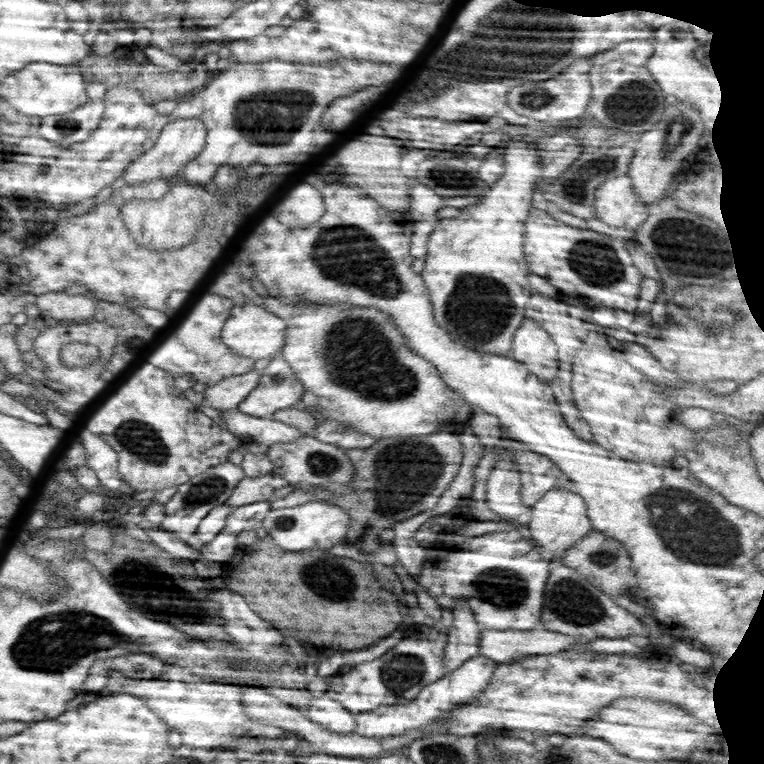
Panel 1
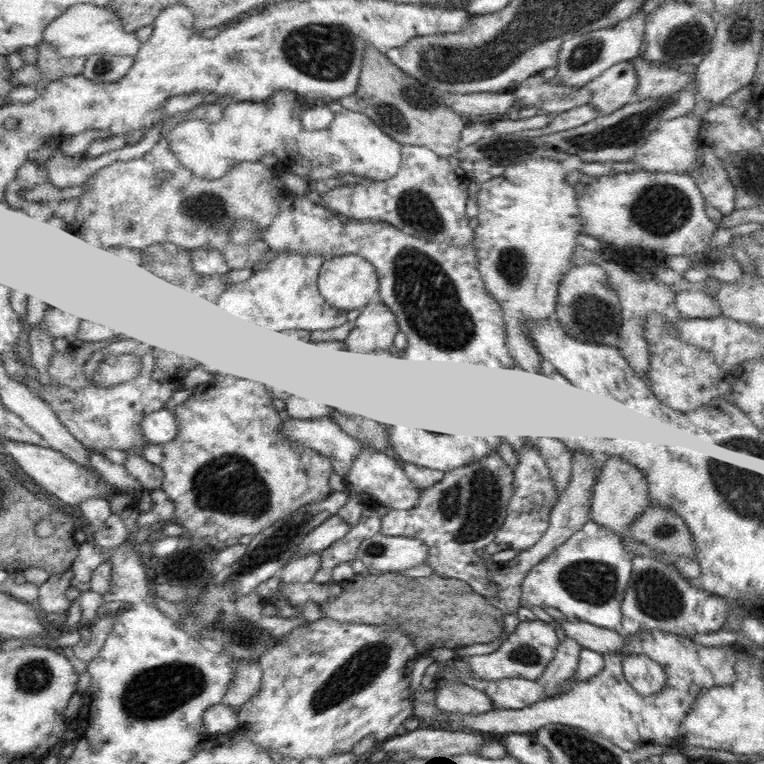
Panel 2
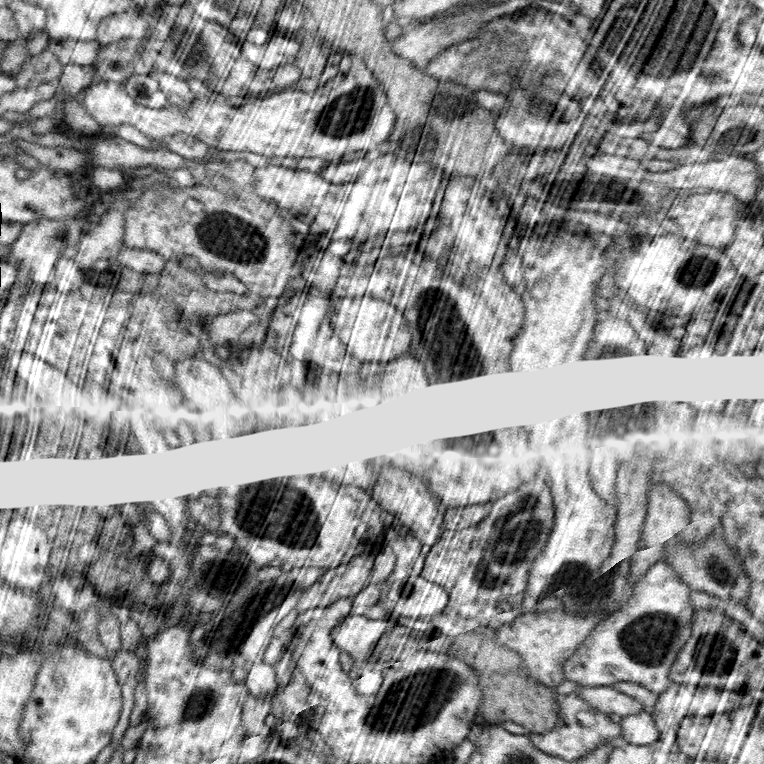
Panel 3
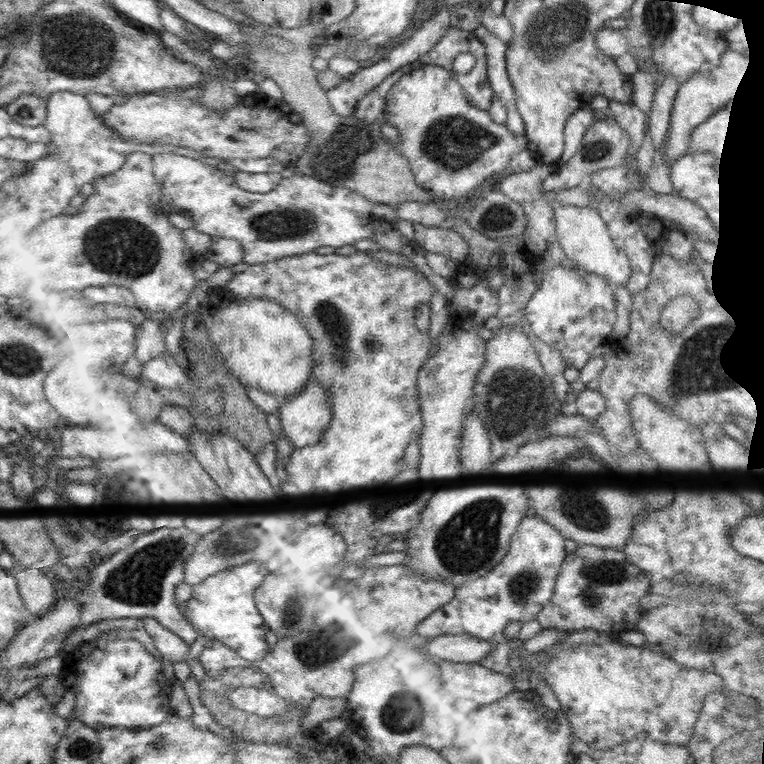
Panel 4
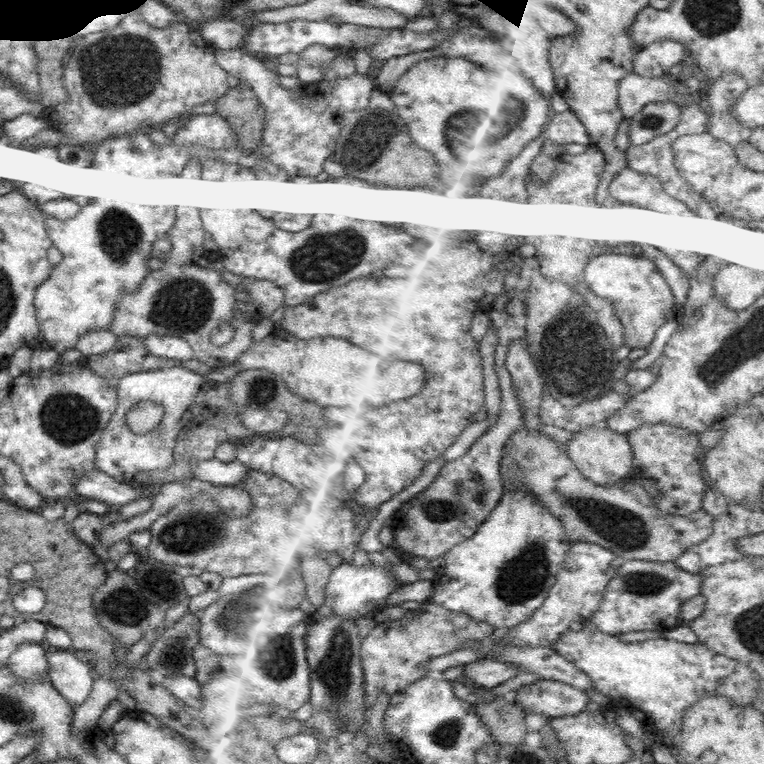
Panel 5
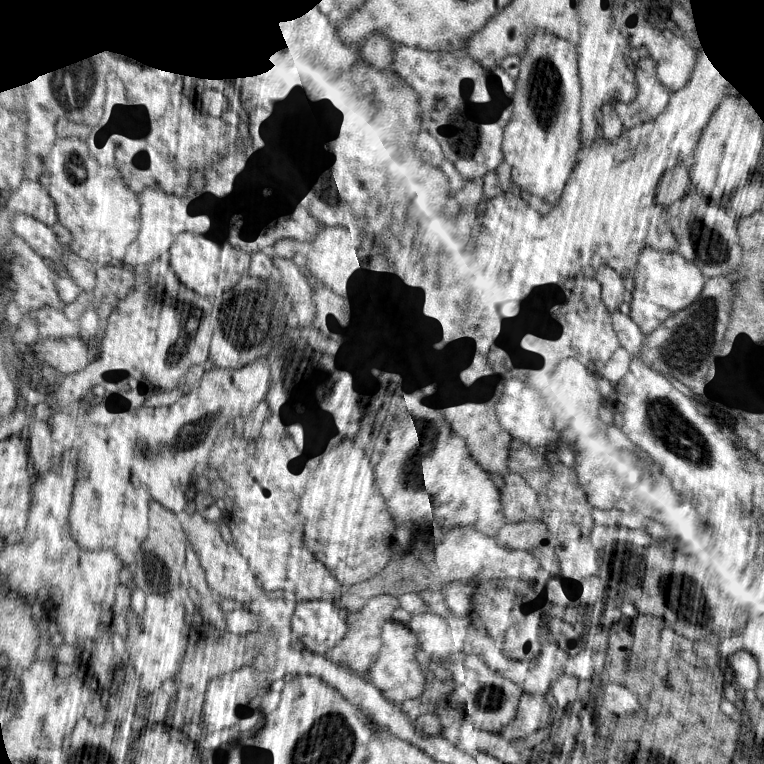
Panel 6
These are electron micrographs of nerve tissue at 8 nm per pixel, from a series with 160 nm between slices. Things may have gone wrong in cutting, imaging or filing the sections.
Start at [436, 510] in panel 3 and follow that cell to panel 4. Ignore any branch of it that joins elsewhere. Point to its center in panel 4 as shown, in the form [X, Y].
[238, 477]

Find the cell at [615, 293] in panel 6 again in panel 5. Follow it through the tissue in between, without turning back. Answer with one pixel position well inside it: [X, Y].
[487, 673]

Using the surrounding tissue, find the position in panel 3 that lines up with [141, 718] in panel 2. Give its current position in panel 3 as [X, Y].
[183, 737]

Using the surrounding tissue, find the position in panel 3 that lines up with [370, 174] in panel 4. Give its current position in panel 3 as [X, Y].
[449, 134]

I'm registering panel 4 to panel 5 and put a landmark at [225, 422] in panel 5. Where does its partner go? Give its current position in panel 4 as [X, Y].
[158, 383]

